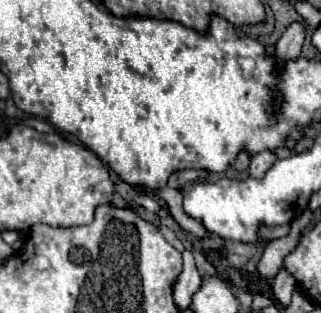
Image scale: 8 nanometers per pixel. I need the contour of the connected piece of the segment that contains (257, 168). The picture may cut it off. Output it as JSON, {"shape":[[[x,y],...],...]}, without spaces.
{"shape":[[[262,151],[258,153],[256,157],[252,157],[250,161],[250,169],[248,169],[248,175],[250,177],[264,177],[264,173],[274,165],[276,161],[276,155],[272,151]]]}

